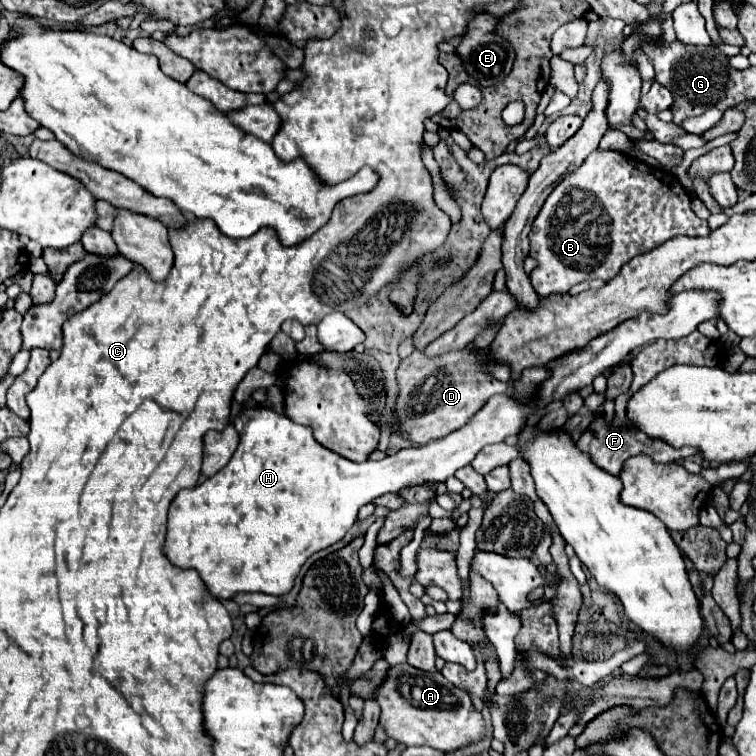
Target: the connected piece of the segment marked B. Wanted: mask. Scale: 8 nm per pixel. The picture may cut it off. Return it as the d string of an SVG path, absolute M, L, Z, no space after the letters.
M597 149L587 157L587 161L561 181L545 205L541 207L537 219L533 221L529 241L531 257L539 263L531 271L531 285L539 297L549 297L553 293L567 293L573 285L589 279L609 281L619 275L621 267L629 263L635 255L647 253L675 235L699 237L709 231L707 221L699 219L691 211L691 195L681 187L679 179L673 173L645 165L639 159L627 159L619 151Z

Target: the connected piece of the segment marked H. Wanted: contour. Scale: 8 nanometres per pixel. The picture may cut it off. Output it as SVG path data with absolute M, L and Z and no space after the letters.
M507 393L493 395L461 429L439 441L401 449L381 461L355 463L319 445L313 439L311 429L291 423L287 415L259 405L245 407L233 423L241 433L241 443L231 461L199 487L185 489L173 499L163 553L175 567L195 569L209 595L215 599L233 599L237 593L287 595L293 589L303 563L313 553L343 539L349 527L357 521L357 513L363 505L385 493L399 493L409 487L429 487L453 477L455 471L469 465L485 445L501 443L505 437L515 435L531 411L529 405L519 405L519 401Z

